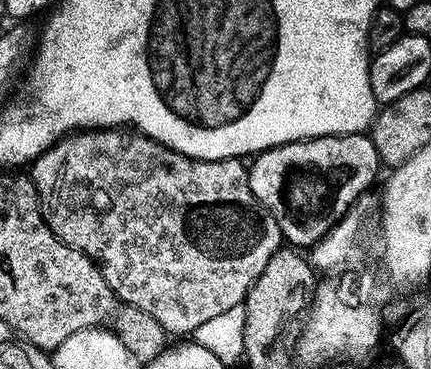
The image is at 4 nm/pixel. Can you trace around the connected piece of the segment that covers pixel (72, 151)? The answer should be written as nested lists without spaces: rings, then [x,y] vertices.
[[[102,129],[100,131],[83,131],[60,139],[47,153],[40,155],[31,165],[31,178],[39,193],[41,212],[48,219],[49,228],[71,249],[84,253],[92,263],[103,273],[107,285],[124,306],[134,307],[147,317],[155,317],[159,325],[171,337],[193,337],[199,329],[210,326],[215,318],[231,316],[245,303],[252,287],[259,281],[263,271],[283,247],[281,230],[271,217],[271,213],[255,197],[249,180],[249,167],[239,159],[224,159],[223,161],[203,161],[192,159],[170,147],[164,147],[159,141],[148,139],[140,131],[132,129]]]

